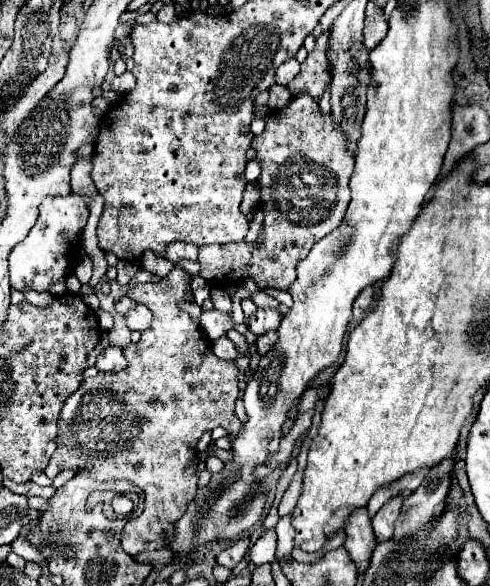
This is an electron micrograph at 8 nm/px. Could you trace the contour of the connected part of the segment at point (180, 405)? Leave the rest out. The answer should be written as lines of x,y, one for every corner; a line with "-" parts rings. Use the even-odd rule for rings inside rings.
173,269
157,283
139,283
129,289
127,297
153,311
153,323
141,333
137,343
125,349
129,361
127,369
119,373
97,373
91,381
83,383
73,395
67,397
59,413
57,451
53,453
45,475
53,479
63,469
83,469
95,479
127,479
145,491
145,509
137,519
131,519
121,537
121,545
129,555
143,551
165,549
175,535
175,521
185,513
185,507
197,493
197,477
193,461
197,457
197,441
205,431
225,427
233,437
241,431
243,423
235,415
235,401
239,397
239,373
241,369
233,361
221,361
211,351
203,329
191,321
191,317
177,307
177,301
187,301
187,287
191,275
183,269

